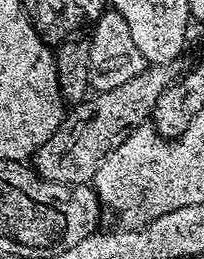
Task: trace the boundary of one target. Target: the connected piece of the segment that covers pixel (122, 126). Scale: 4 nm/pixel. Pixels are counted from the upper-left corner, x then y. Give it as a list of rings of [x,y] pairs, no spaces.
[[[177,58],[171,63],[149,65],[137,73],[133,81],[125,81],[125,85],[117,85],[117,89],[92,94],[84,98],[82,103],[74,104],[65,114],[62,131],[39,152],[39,170],[49,179],[58,179],[60,182],[82,180],[90,184],[101,161],[105,161],[112,149],[121,145],[121,141],[136,127],[148,122],[153,105],[157,105],[157,97],[161,97],[167,86],[183,74],[183,62],[182,58]]]

